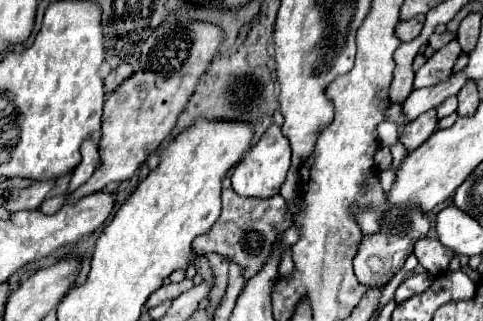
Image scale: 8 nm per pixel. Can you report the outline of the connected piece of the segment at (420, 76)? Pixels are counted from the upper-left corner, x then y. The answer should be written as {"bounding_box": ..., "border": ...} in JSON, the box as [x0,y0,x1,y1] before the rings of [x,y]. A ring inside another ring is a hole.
{"bounding_box":[414,42,460,88],"border":[[[452,42],[444,48],[440,48],[438,52],[434,52],[434,56],[428,58],[428,62],[416,72],[414,88],[430,88],[430,86],[450,80],[450,76],[454,74],[452,68],[454,68],[458,56],[460,56],[458,42]]]}

